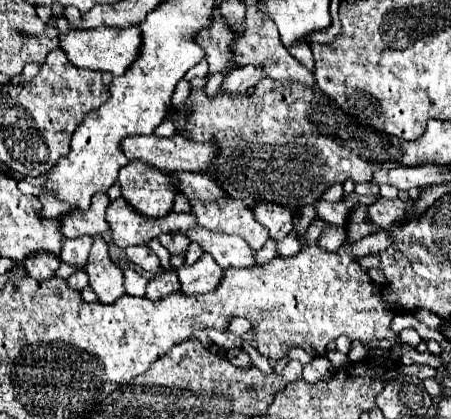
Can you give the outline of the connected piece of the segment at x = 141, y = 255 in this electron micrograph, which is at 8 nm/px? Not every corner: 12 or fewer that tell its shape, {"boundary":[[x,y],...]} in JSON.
{"boundary":[[146,245],[126,247],[126,257],[148,273],[160,271],[160,259]]}

